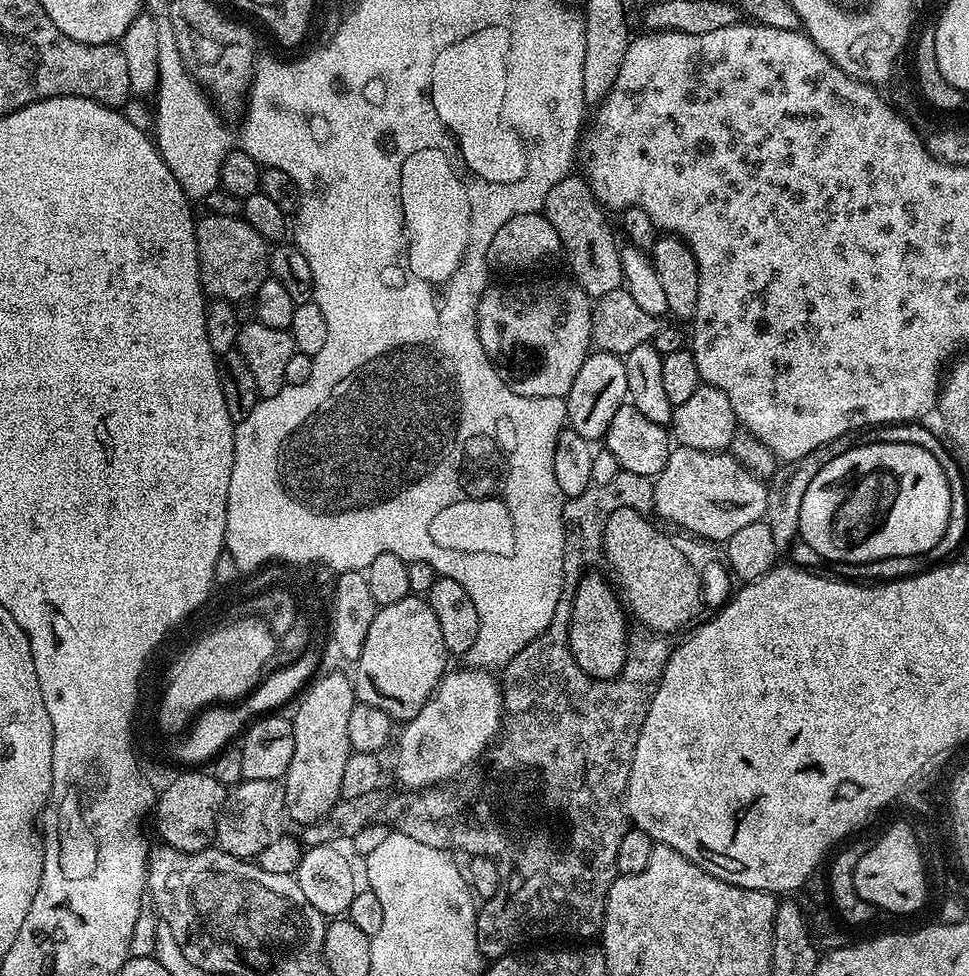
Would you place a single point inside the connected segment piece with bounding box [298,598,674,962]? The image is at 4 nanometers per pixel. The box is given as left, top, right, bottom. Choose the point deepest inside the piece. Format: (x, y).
(551, 814)

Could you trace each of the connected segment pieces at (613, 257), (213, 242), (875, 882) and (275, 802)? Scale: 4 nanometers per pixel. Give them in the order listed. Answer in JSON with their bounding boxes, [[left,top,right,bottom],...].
[[542,174,624,298],[196,214,269,303],[854,823,930,912],[215,780,285,860]]

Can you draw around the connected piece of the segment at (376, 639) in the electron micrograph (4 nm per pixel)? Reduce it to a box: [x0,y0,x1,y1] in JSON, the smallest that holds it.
[354,594,450,722]

